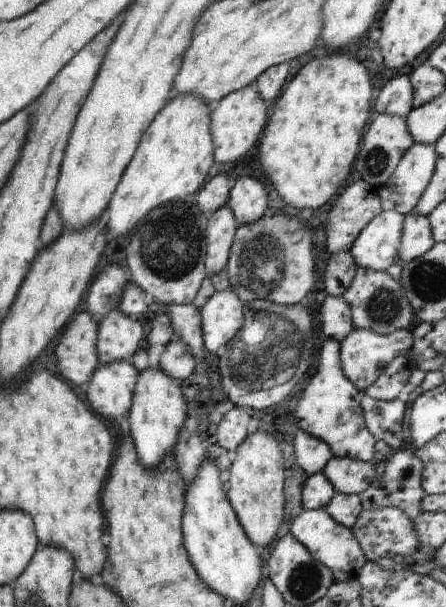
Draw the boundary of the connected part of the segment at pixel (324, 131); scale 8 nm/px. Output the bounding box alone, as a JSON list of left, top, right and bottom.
[258,55,371,209]

